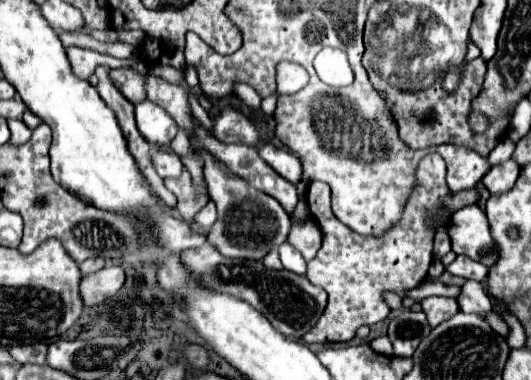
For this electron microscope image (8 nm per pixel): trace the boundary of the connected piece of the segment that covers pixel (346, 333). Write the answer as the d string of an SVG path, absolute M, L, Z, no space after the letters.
M430 153L416 169L416 189L412 189L406 201L401 220L383 235L361 235L336 219L332 213L331 190L320 181L310 183L306 199L312 217L320 221L326 235L320 251L308 263L306 277L310 283L326 289L328 305L318 323L302 339L304 343L344 343L356 335L358 327L374 325L388 317L390 307L384 303L384 291L394 291L404 297L404 291L414 289L426 279L432 263L434 239L434 233L426 227L426 217L438 209L448 209L454 213L466 205L474 205L478 195L475 189L450 194L444 181L442 159L438 153Z

